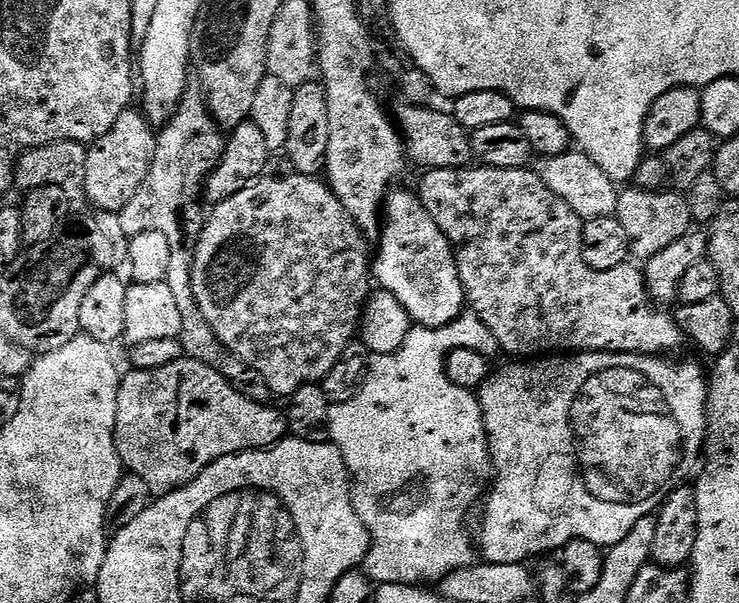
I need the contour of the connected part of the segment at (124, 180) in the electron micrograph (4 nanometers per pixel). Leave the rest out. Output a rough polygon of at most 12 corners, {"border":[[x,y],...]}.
{"border":[[128,109],[87,149],[87,198],[118,214],[150,174],[157,133]]}

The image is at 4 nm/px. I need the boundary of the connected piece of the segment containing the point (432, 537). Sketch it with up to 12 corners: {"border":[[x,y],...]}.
{"border":[[445,333],[371,357],[328,435],[376,586],[474,560],[490,460]]}

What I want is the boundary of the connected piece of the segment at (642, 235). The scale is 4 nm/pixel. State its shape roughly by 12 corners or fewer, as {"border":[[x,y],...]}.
{"border":[[620,192],[615,218],[640,262],[694,224],[687,195]]}

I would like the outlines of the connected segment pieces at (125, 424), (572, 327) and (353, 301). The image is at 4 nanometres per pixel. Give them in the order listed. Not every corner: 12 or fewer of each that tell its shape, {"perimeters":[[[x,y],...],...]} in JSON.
{"perimeters":[[[187,358],[128,370],[121,465],[153,497],[289,435]],[[531,167],[420,201],[509,357],[660,356],[680,327]],[[323,179],[207,213],[192,289],[287,398],[357,339],[370,252]]]}

